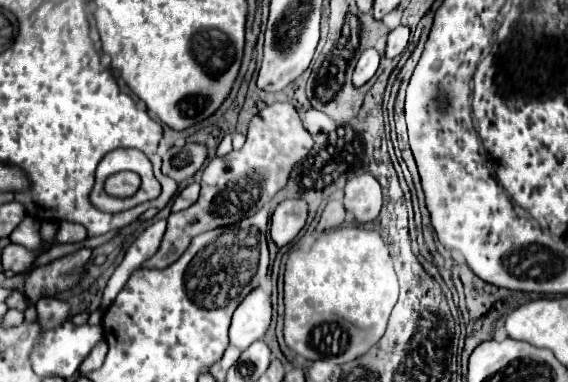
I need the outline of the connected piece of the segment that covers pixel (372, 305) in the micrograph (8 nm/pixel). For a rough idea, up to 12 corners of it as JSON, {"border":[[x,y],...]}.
{"border":[[330,229],[286,259],[286,345],[354,361],[398,277],[380,233]]}

